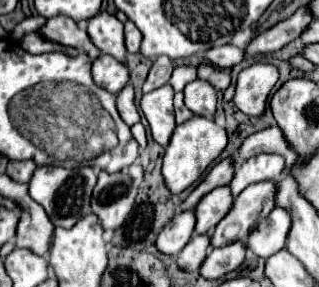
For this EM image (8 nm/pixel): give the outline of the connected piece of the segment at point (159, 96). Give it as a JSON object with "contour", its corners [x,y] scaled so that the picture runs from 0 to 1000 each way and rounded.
{"contour":[[[514,296],[514,303],[495,303],[476,324],[458,324],[439,352],[439,380],[470,429],[470,463],[483,477],[483,491],[508,512],[527,505],[539,456],[552,443],[539,345],[545,345],[539,303]]]}

